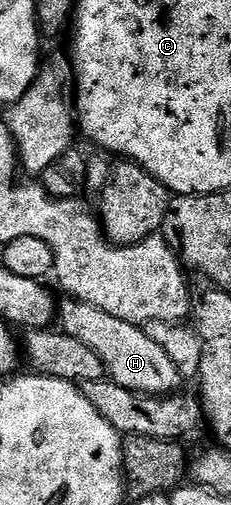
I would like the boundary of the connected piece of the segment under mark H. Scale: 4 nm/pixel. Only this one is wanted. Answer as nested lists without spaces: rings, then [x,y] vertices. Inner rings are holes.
[[[66,298],[66,301],[63,304],[61,301],[60,304],[60,328],[72,338],[80,338],[80,342],[84,342],[84,346],[88,346],[92,350],[96,350],[96,354],[100,354],[109,379],[113,380],[115,384],[131,388],[134,392],[144,392],[148,396],[169,396],[177,393],[181,389],[178,387],[184,383],[182,371],[176,366],[176,362],[172,362],[172,358],[168,358],[166,351],[153,340],[149,331],[143,330],[139,325],[114,318],[112,314],[104,314],[102,308],[83,304],[73,298]]]

